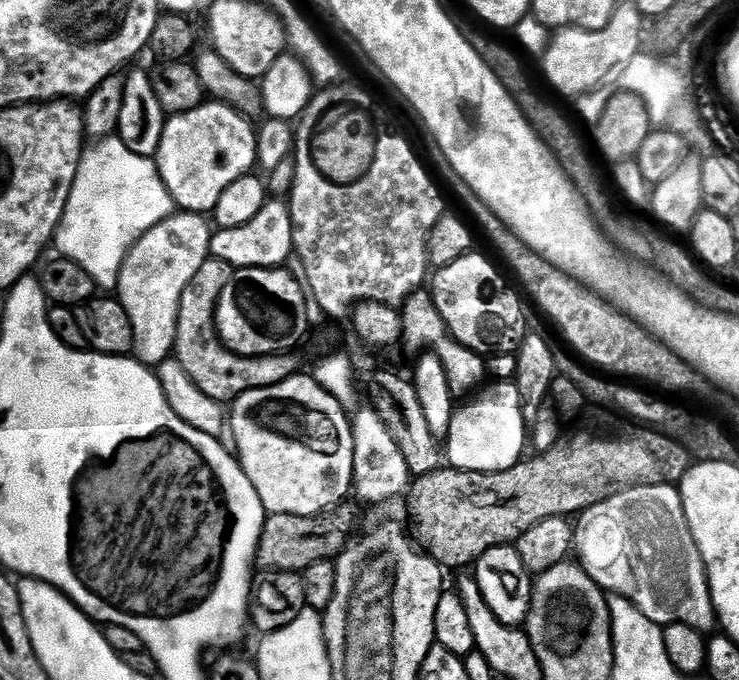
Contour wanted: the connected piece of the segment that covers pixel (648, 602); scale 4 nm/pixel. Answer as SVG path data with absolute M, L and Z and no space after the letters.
M672 484L642 486L614 494L584 512L574 524L574 548L588 577L605 593L625 596L650 622L681 624L705 634L717 627L716 607L702 554L690 534L680 493Z

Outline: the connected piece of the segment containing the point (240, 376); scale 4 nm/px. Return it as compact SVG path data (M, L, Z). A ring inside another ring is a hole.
M215 258L204 261L203 266L190 278L186 290L182 290L182 302L178 306L178 330L174 359L190 374L190 382L202 390L202 394L221 402L237 400L250 390L274 386L297 375L296 360L291 351L270 356L240 356L231 352L216 329L216 307L229 276L234 269L231 264Z

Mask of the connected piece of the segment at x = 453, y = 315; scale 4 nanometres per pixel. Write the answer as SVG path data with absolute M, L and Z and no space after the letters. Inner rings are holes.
M469 254L458 258L435 273L430 295L436 306L436 316L448 327L447 335L463 348L481 354L515 353L529 331L528 324L524 321L524 308L520 305L519 298L508 289L507 282L500 277L499 270L486 257L476 255Z

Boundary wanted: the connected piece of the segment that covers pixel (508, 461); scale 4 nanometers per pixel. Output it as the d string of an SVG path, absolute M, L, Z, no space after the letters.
M496 382L491 386L493 388L485 387L475 398L469 399L465 408L457 407L452 413L446 460L453 468L464 472L501 472L520 463L525 455L526 431L519 390L512 382Z

